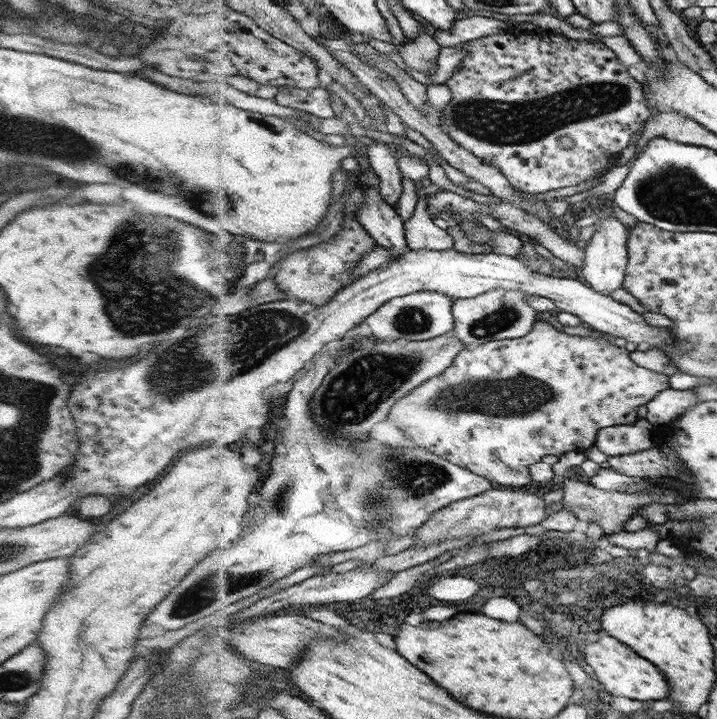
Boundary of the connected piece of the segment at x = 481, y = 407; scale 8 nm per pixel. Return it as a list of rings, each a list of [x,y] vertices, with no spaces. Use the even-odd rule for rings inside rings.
[[[540,317],[526,336],[464,349],[442,376],[399,400],[388,420],[395,421],[417,447],[466,467],[490,482],[526,488],[533,483],[528,466],[542,461],[544,456],[584,452],[595,444],[600,429],[636,422],[636,408],[666,390],[668,379],[666,374],[638,366],[626,347],[614,345],[608,336],[596,332],[593,337],[568,335]]]

